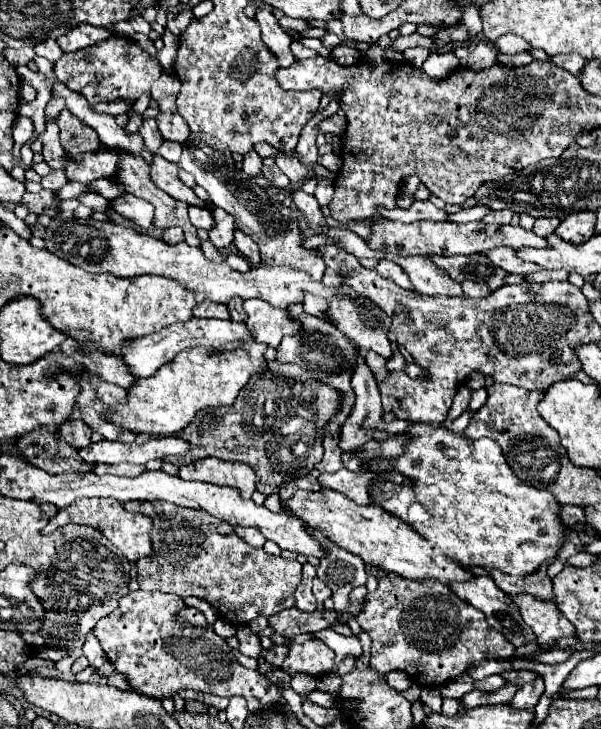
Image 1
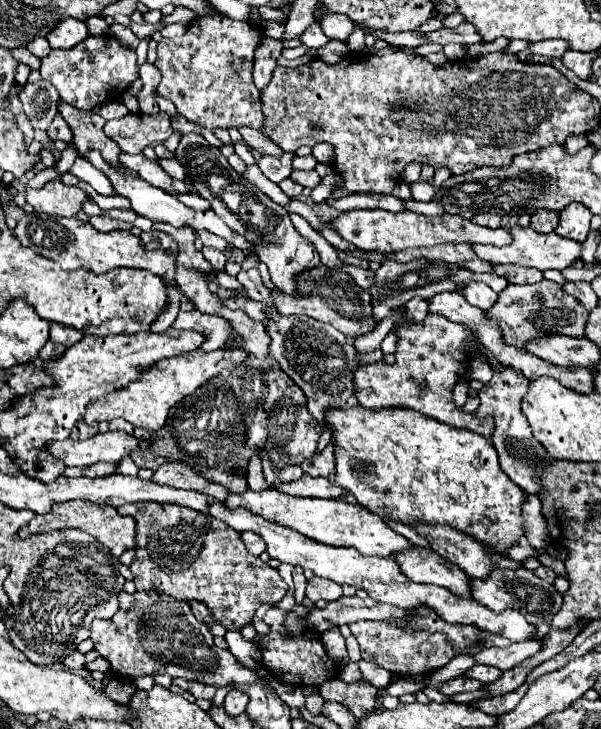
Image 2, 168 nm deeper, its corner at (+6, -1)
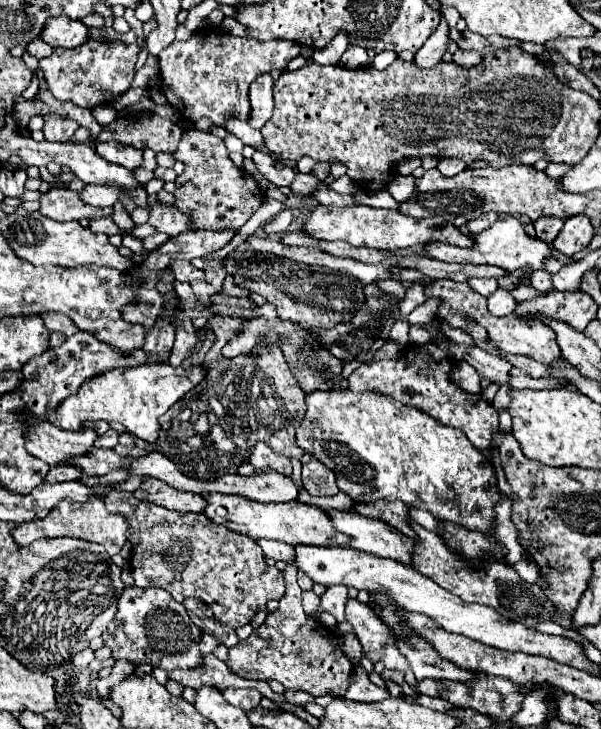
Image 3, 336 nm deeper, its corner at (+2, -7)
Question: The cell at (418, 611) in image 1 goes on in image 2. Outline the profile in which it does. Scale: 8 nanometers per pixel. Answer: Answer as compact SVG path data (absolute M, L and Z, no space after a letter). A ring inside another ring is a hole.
M422 606L414 610L406 620L390 620L390 622L354 622L350 624L354 638L358 640L362 658L374 662L388 672L398 676L418 676L422 674L422 660L426 670L434 672L450 662L458 654L466 654L472 644L476 646L508 646L510 642L502 636L492 636L490 632L476 630L474 626L466 624L448 624L438 618L436 612ZM424 654L424 656L422 656Z

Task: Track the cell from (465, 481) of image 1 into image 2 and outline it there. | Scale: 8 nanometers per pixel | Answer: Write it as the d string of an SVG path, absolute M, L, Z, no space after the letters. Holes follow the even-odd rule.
M326 408L326 426L332 430L336 484L354 494L362 506L380 518L394 518L404 524L448 524L482 544L494 546L498 552L518 544L520 536L524 536L520 508L526 502L526 494L502 472L498 454L484 436L448 426L412 408Z

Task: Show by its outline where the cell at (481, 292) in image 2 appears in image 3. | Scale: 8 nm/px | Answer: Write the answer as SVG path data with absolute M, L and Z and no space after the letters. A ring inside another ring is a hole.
M498 288L496 292L492 292L488 296L488 310L494 316L508 316L508 314L512 314L514 306L516 306L516 300L504 288Z

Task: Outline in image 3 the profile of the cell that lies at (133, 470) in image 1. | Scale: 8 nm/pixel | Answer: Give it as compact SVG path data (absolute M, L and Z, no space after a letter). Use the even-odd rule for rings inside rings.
M58 466L52 468L48 474L48 482L66 482L66 480L80 480L84 474L82 470L74 470L74 466Z

